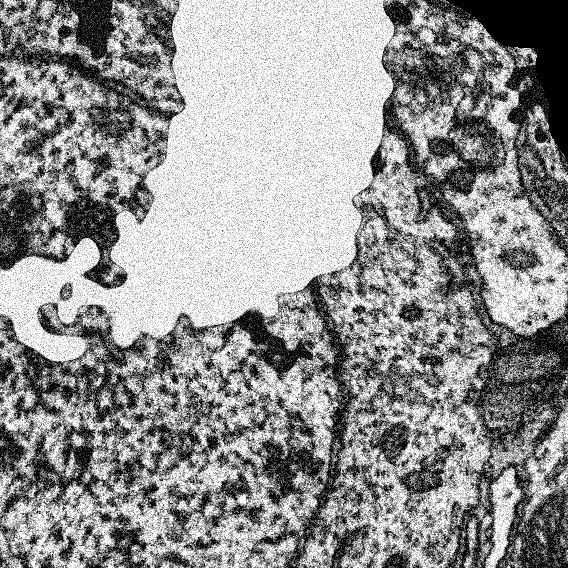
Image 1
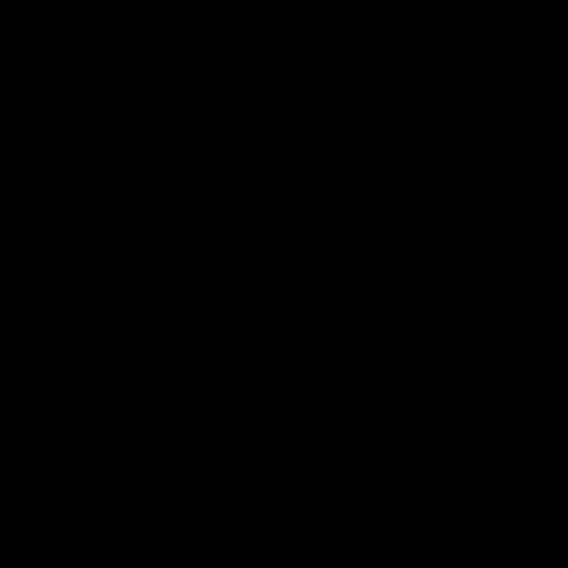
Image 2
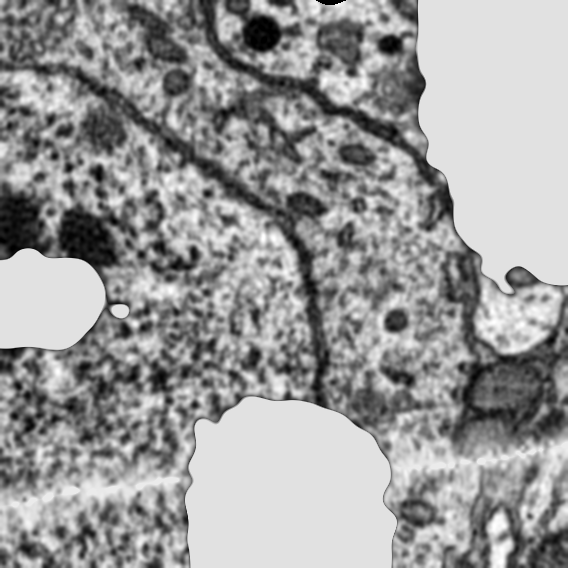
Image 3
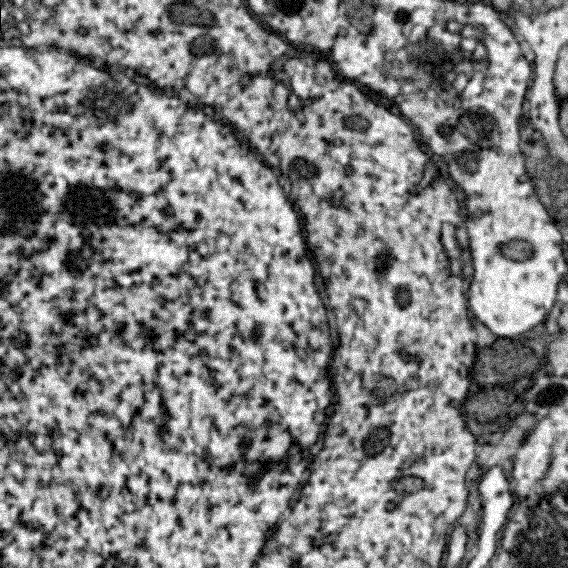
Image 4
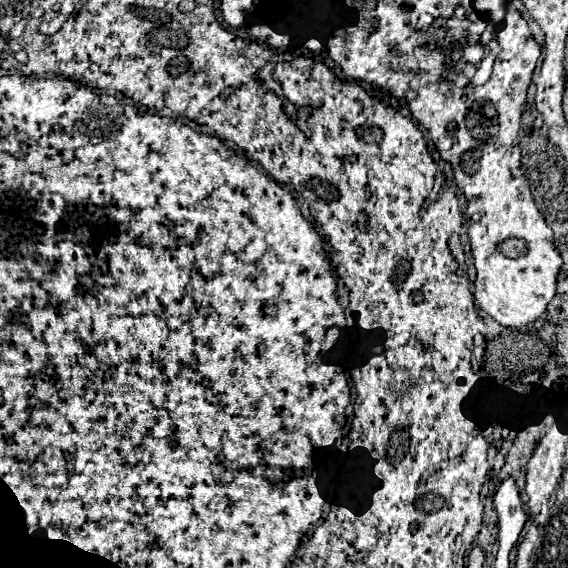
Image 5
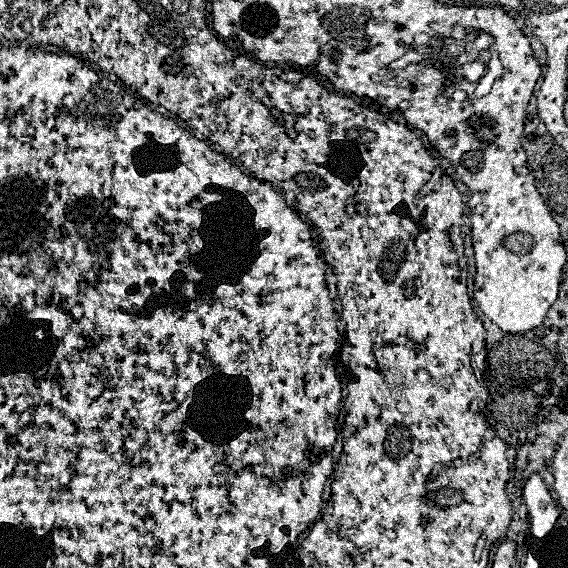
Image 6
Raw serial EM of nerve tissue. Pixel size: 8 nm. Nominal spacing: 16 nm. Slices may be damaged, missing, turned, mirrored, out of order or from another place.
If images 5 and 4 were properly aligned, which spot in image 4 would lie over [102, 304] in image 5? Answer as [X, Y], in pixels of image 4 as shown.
[88, 277]

